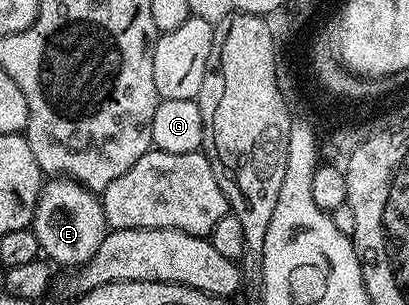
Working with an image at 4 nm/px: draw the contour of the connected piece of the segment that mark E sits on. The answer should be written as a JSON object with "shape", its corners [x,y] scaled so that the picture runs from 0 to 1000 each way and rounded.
{"shape":[[[130,580],[100,616],[76,754],[86,764],[112,852],[178,875],[169,882],[188,882],[232,843],[232,816],[242,816],[262,764],[262,734],[247,656],[230,630],[215,626],[178,587]]]}

